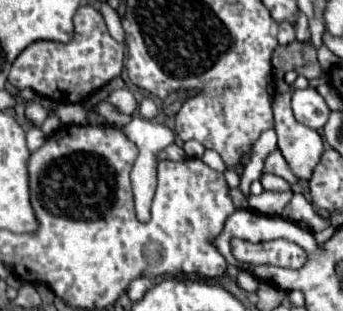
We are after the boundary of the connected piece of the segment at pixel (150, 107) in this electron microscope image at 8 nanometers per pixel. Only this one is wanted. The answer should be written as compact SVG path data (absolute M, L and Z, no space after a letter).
M144 97L142 103L140 103L140 107L138 107L138 113L140 113L142 117L146 117L146 119L152 119L152 117L156 117L158 107L156 107L156 103L154 103L150 97Z

